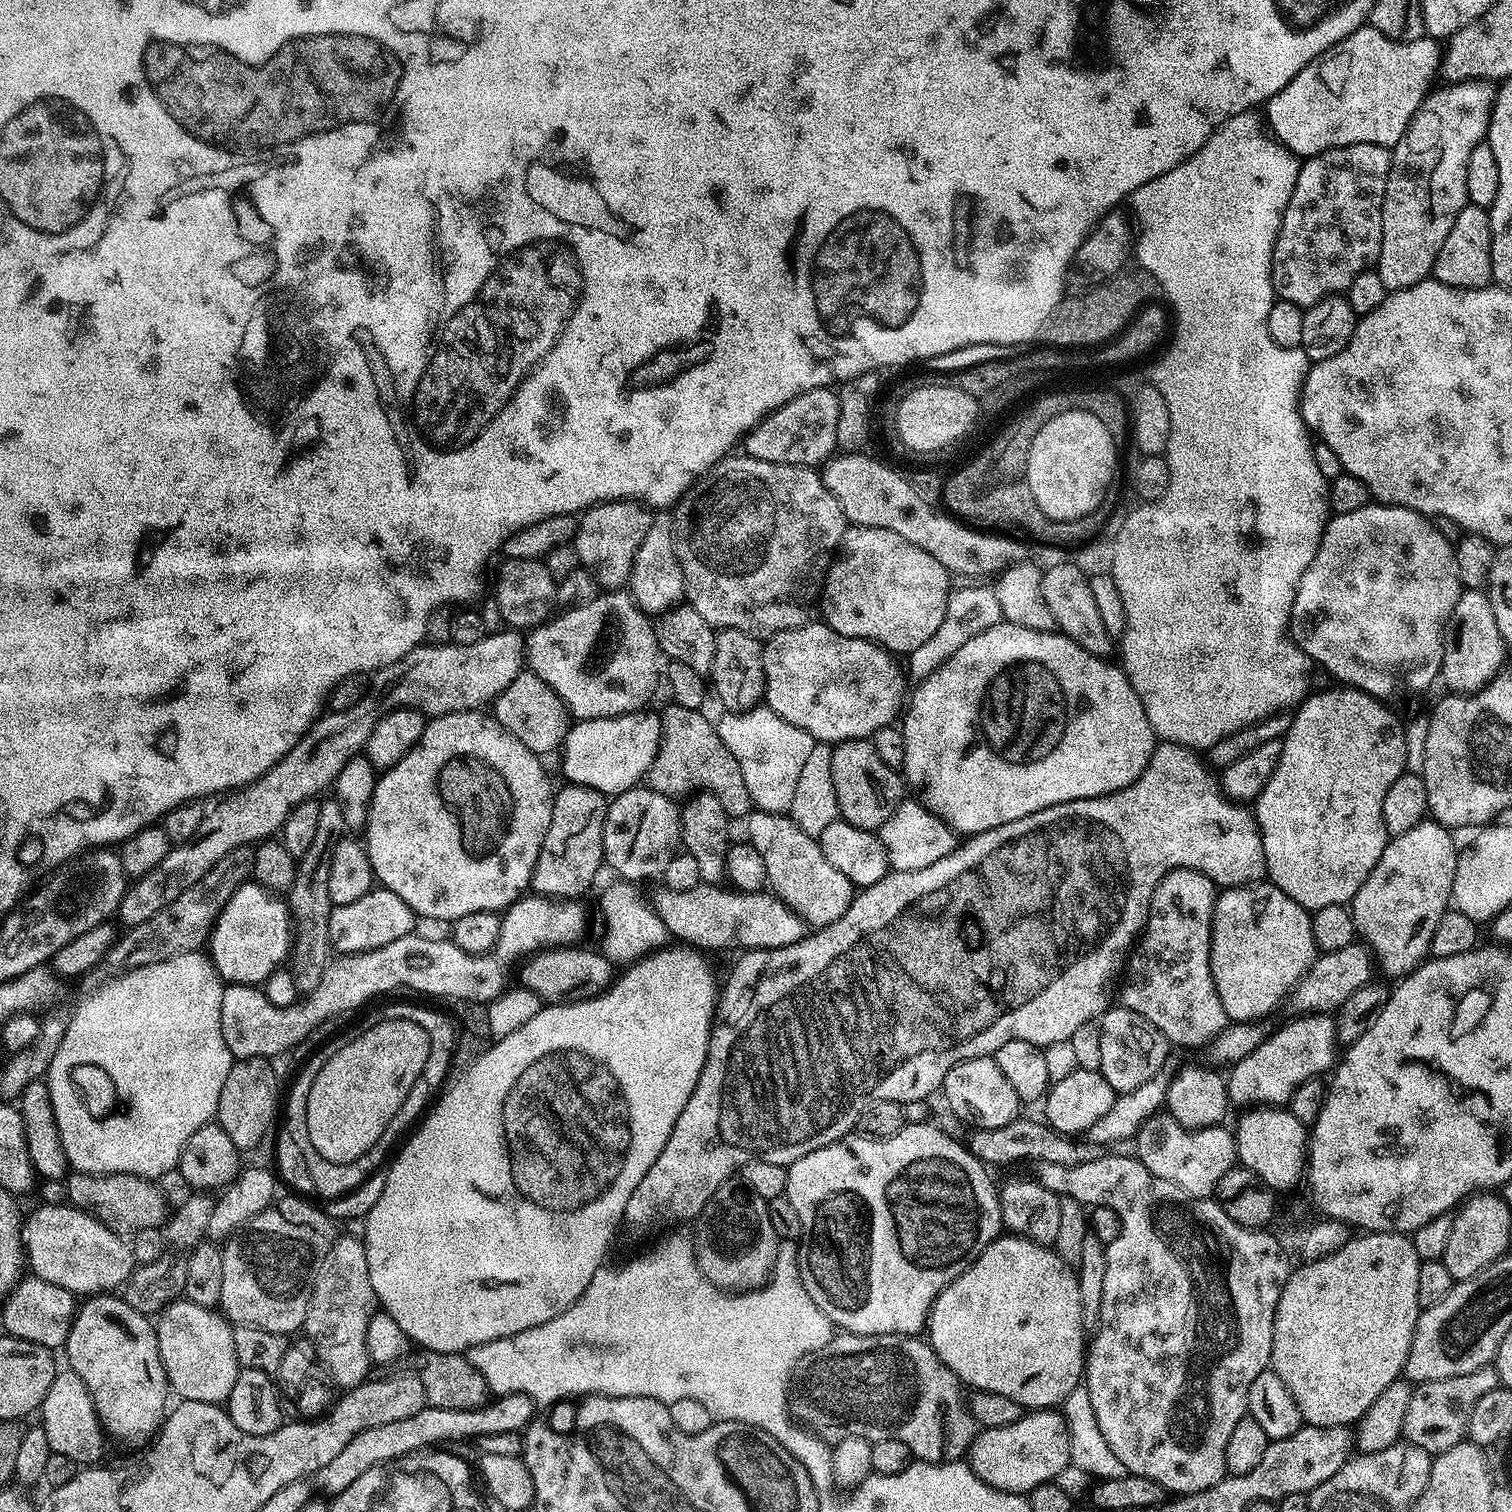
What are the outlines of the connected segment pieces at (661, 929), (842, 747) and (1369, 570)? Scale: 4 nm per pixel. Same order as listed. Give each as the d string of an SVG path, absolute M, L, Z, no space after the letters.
M615 882L600 896L600 916L604 919L604 933L598 950L613 966L635 964L649 952L661 947L669 939L668 927L651 903L644 901L637 885L632 882Z
M871 739L839 741L832 749L830 767L839 819L845 820L850 826L876 832L886 822L886 818L894 814L901 800L905 799L906 784L901 773L882 762Z
M1370 502L1362 510L1354 510L1341 516L1333 515L1328 525L1324 527L1322 542L1318 542L1318 554L1314 554L1314 562L1306 566L1296 587L1294 606L1288 619L1288 636L1292 643L1298 645L1308 655L1313 665L1321 664L1336 679L1333 681L1341 685L1357 688L1377 698L1389 698L1388 696L1394 695L1395 692L1424 692L1435 680L1437 683L1440 676L1444 653L1444 629L1448 627L1450 614L1454 614L1454 606L1458 606L1461 591L1456 549L1449 540L1442 538L1442 534L1438 534L1435 523L1429 517L1423 516L1421 512L1415 512L1413 508Z

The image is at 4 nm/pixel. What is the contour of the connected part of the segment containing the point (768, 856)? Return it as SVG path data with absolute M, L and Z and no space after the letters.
M753 810L748 813L746 823L747 843L752 844L754 850L762 854L762 862L766 862L767 887L787 908L803 917L807 925L824 928L838 922L838 918L850 910L854 886L846 874L834 870L834 866L826 862L817 837L804 833L791 816L783 812Z

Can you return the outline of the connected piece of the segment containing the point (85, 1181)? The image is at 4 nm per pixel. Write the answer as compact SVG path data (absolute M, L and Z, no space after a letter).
M69 1171L63 1181L67 1203L73 1208L90 1214L102 1226L120 1236L130 1238L138 1230L159 1228L170 1215L170 1204L164 1201L164 1196L155 1187L153 1181L144 1176L135 1176L125 1172L77 1172Z

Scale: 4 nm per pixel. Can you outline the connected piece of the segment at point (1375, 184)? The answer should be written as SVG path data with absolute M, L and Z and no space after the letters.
M1351 144L1334 150L1326 150L1317 156L1307 157L1301 163L1298 182L1294 186L1294 194L1290 194L1290 202L1284 211L1282 226L1276 235L1276 241L1272 247L1272 291L1279 299L1286 302L1294 302L1298 307L1305 309L1314 306L1320 300L1328 296L1339 296L1347 293L1349 286L1363 272L1369 271L1380 257L1382 246L1382 202L1386 194L1386 178L1392 165L1391 151L1383 144Z

